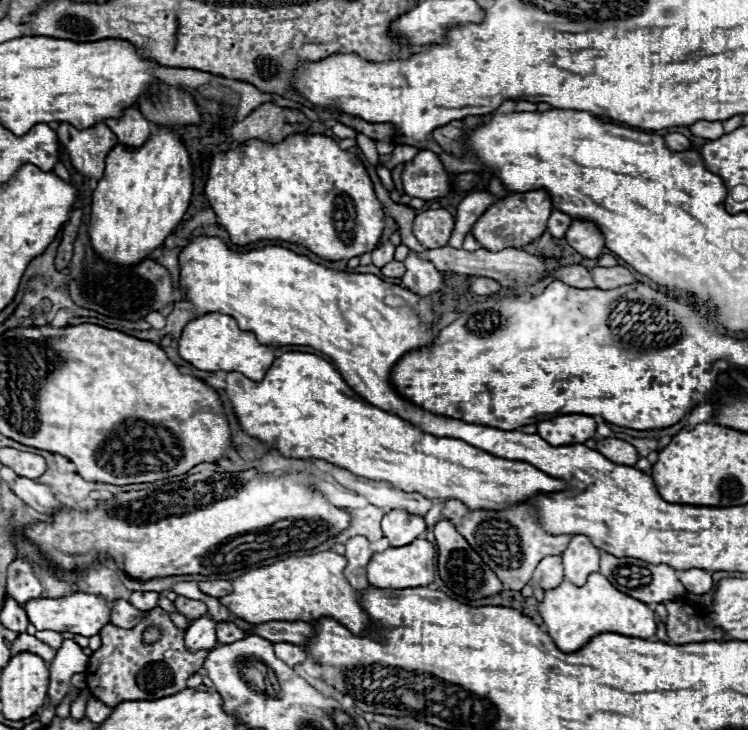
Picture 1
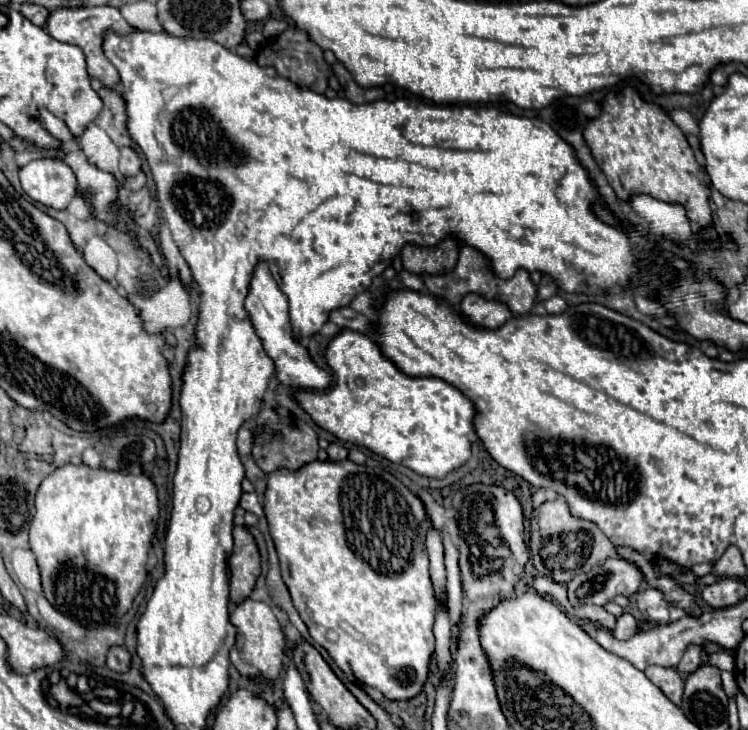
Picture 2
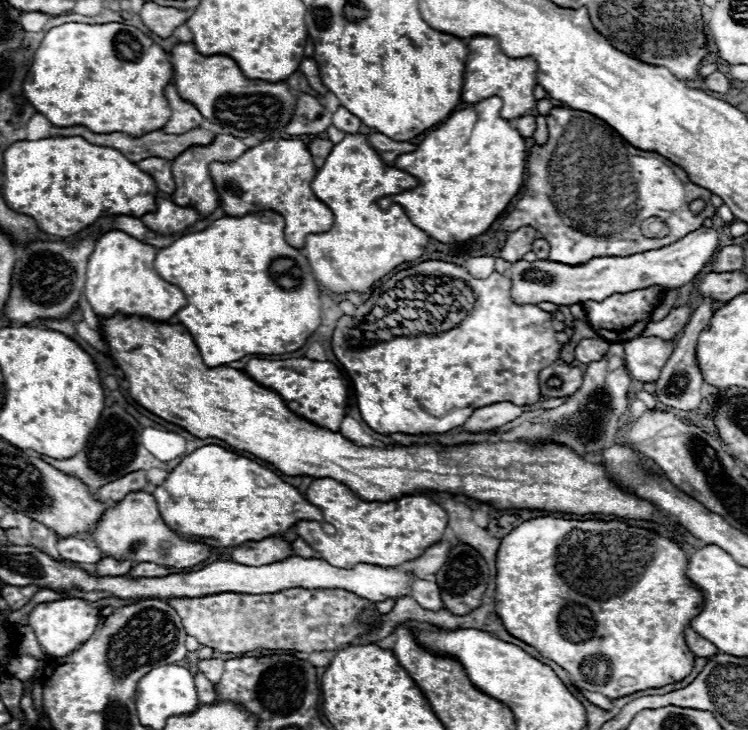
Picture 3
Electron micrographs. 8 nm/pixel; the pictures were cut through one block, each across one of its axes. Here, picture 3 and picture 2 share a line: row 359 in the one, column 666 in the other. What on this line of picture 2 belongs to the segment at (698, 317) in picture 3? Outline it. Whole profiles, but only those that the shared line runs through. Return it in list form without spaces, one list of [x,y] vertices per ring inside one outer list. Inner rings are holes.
[[[650,666],[644,672],[676,706],[682,704],[682,692],[684,692],[684,682],[680,674],[674,668],[662,668],[662,666]]]

